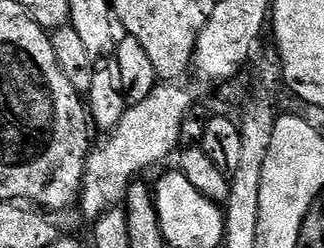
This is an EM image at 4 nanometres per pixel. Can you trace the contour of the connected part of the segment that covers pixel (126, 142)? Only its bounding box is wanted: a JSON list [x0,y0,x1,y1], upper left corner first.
[81,83,193,219]

